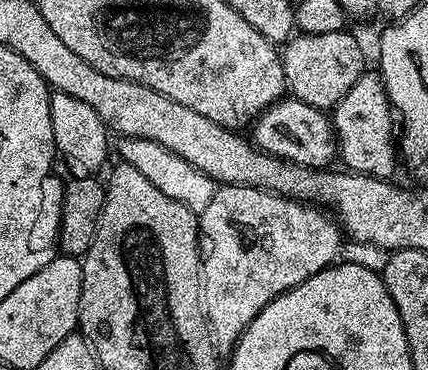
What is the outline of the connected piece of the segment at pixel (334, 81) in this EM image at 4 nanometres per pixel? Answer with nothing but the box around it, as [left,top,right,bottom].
[280,30,366,110]

